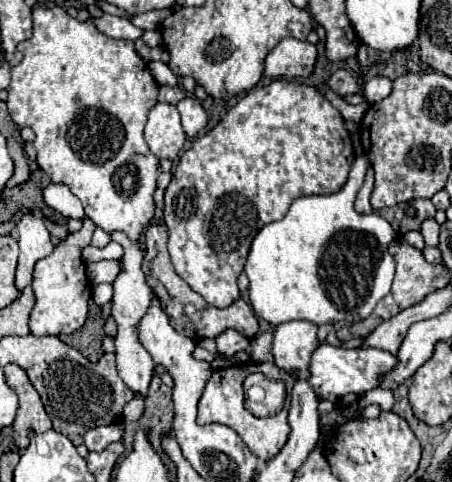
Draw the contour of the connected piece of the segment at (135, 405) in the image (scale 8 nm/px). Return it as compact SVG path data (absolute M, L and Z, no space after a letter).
M135 393L135 397L123 409L123 421L131 423L131 421L137 421L141 415L143 415L143 399L139 393Z

